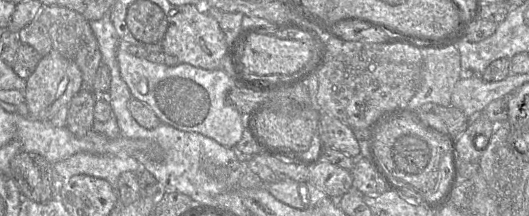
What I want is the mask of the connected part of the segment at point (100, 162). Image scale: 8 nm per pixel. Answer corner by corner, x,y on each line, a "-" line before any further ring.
78,153
53,165
56,176
69,180
76,175
88,175
104,179
118,190
118,179
124,172
138,172
141,163
133,157

